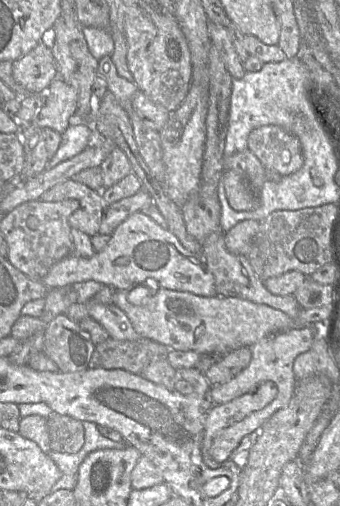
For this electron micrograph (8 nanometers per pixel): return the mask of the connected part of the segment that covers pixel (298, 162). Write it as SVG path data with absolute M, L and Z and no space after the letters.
M277 125L253 129L248 135L247 147L265 169L274 170L281 176L297 172L304 163L298 137Z

